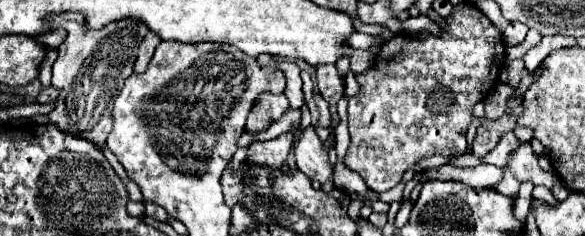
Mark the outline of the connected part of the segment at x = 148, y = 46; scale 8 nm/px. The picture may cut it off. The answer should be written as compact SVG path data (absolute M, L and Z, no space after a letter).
M152 32L146 34L146 38L140 44L140 52L138 52L138 60L134 64L134 72L144 72L146 70L150 58L152 58L156 46L158 46L158 42L160 42L160 38L156 38L156 34L152 34Z

